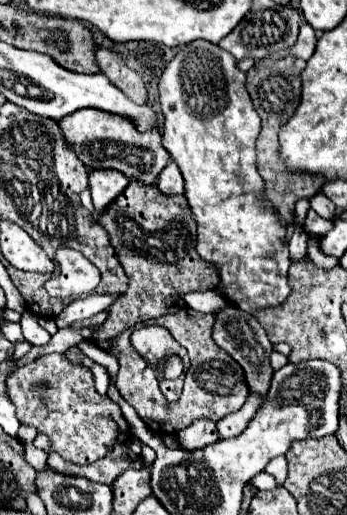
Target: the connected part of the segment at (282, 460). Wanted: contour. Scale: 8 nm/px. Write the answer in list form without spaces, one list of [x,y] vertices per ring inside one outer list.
[[[276,457],[276,459],[272,459],[268,465],[266,465],[266,469],[264,469],[266,473],[270,473],[270,475],[274,475],[274,479],[276,479],[276,483],[278,485],[282,485],[284,481],[286,481],[286,457]]]

